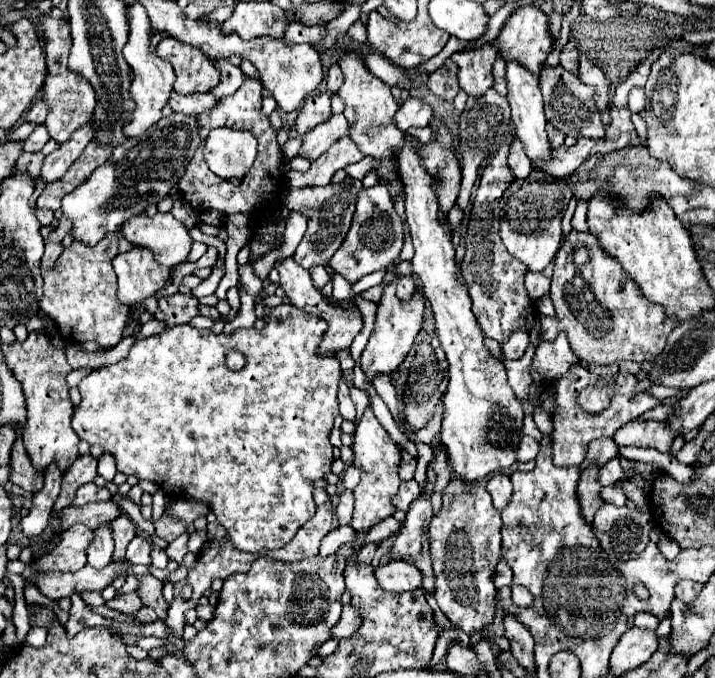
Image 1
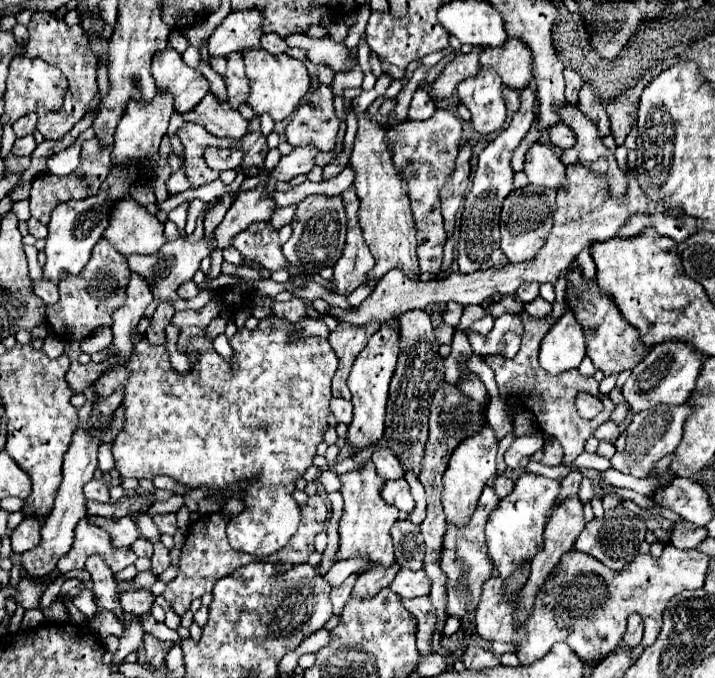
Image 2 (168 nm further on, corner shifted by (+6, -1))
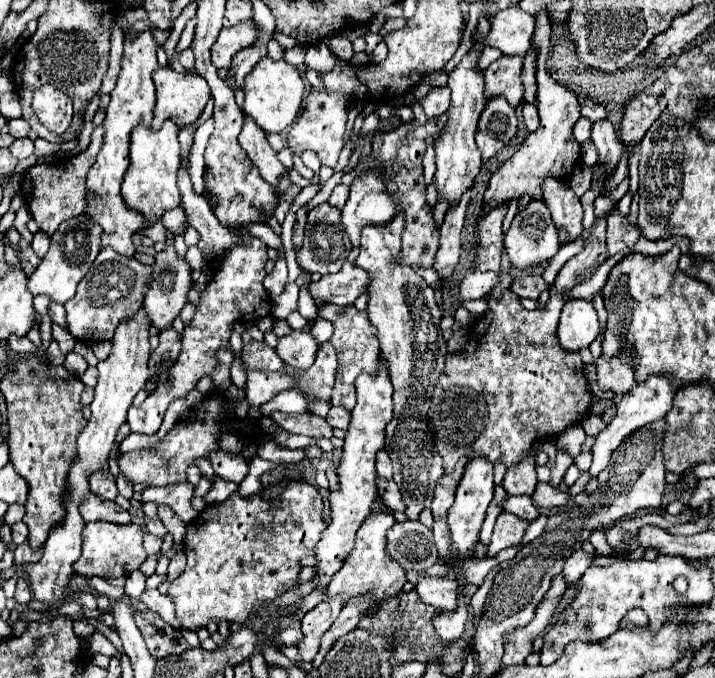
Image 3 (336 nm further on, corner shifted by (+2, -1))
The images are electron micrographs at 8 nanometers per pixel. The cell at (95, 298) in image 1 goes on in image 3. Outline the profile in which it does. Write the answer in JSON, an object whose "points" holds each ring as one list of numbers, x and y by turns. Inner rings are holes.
{"points":[[102,248,98,258,94,260,90,272,80,280,76,296,68,300,66,306,66,326,70,334,80,342,102,342,112,340,116,324,128,318,136,308,142,306,144,292,148,290,148,280,152,268,140,264,136,258,120,256,112,248]]}

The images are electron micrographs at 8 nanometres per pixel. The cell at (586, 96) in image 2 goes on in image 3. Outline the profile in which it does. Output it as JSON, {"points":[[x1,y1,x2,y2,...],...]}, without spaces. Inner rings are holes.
{"points":[[608,118,592,124,592,142,598,150,600,162,608,164,608,168,612,168,612,172,614,172,614,168,622,156,624,144,620,142,620,138,618,138,618,134]]}

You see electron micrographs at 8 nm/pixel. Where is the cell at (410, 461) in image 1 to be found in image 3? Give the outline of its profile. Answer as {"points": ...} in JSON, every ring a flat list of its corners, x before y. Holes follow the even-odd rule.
{"points":[[380,450,380,452,378,452,376,470,378,470,378,476,392,478,392,462,390,462,390,456,386,454,386,450]]}

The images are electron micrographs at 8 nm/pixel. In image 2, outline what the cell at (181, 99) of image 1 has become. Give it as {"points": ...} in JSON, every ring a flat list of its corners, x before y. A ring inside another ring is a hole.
{"points":[[208,94,196,110,184,114,184,120,196,122,206,126,208,132,220,138,240,140,248,134,248,120,240,116,238,110,234,110,228,102,218,102,214,94]]}

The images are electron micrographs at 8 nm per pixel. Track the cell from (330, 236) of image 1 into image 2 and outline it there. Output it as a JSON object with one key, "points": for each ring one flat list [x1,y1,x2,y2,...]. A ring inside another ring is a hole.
{"points":[[306,196,292,220,292,236,284,244,284,256,304,274,318,274,326,266,334,266,346,244,346,212,340,196]]}

